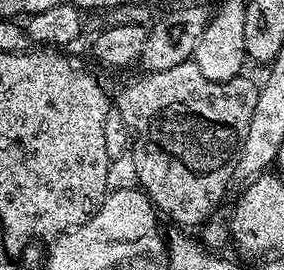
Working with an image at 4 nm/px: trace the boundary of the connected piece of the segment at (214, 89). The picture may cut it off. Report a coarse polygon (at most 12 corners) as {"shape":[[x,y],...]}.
{"shape":[[193,59],[116,96],[137,187],[175,225],[207,223],[259,85]]}

